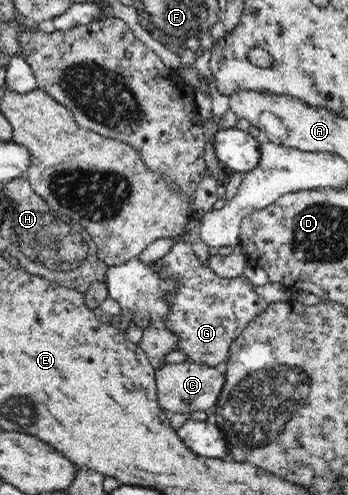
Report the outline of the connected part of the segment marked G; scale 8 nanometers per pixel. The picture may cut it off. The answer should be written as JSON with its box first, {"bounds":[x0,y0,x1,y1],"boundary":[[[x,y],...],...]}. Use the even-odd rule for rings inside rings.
{"bounds":[150,238,269,367],"boundary":[[[186,238],[176,241],[170,250],[154,264],[150,264],[151,270],[161,278],[161,280],[172,281],[174,290],[168,290],[164,294],[164,301],[168,305],[168,314],[162,318],[164,329],[174,333],[178,337],[176,351],[182,351],[186,361],[196,364],[206,364],[212,367],[223,367],[229,357],[231,342],[244,332],[251,320],[254,320],[269,305],[254,290],[254,285],[241,275],[237,278],[222,277],[209,265],[202,263],[196,256],[191,241]]]}

